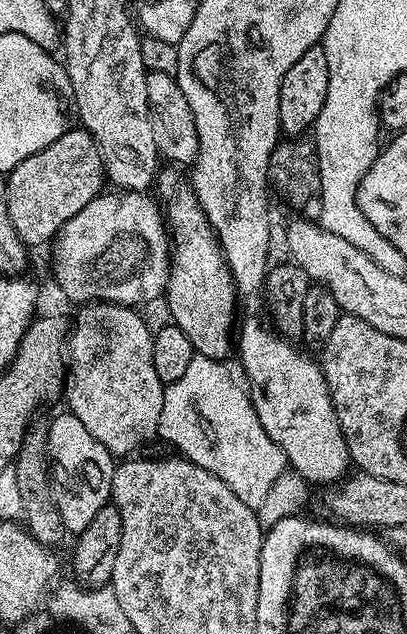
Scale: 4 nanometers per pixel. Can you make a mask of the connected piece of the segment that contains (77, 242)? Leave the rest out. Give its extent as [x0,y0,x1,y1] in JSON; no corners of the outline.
[51,191,171,307]

